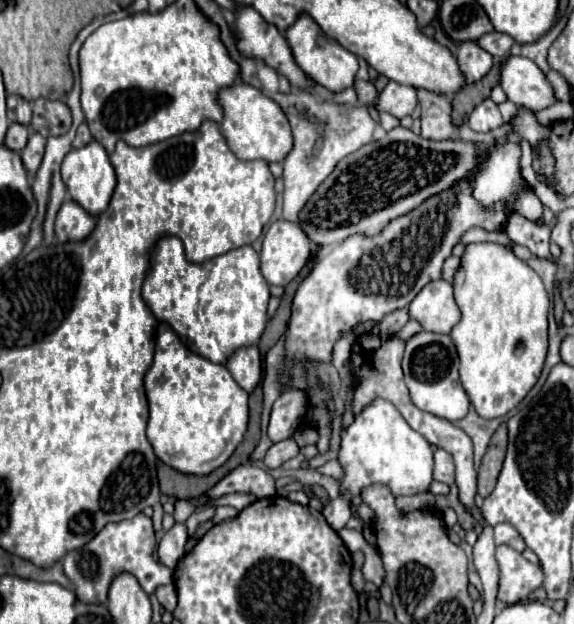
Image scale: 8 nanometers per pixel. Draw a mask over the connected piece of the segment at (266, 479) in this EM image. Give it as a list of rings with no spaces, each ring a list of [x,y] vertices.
[[[240,465],[234,471],[230,471],[222,481],[218,481],[208,495],[210,497],[222,497],[226,493],[252,493],[258,499],[262,497],[274,497],[274,479],[268,471],[256,467],[256,465]]]

